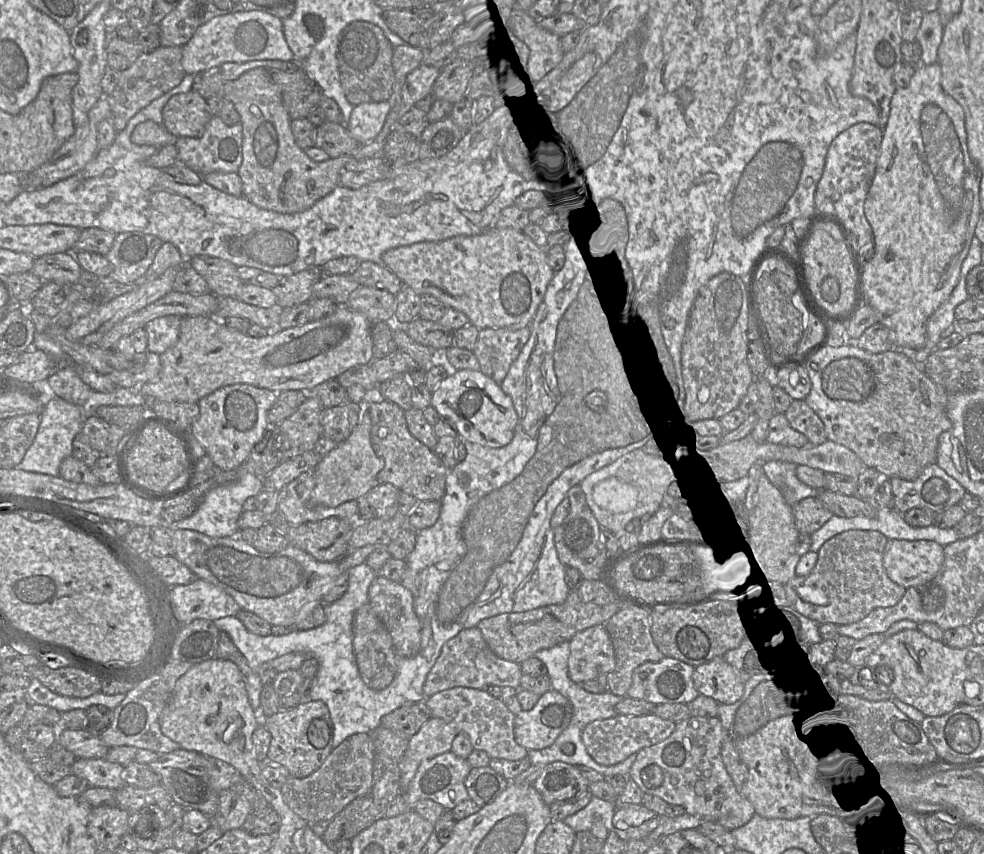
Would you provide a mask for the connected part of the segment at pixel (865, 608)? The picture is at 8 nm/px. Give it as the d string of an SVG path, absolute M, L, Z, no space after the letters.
M848 530L827 540L818 551L814 569L787 584L792 606L819 624L846 625L865 618L872 610L896 605L905 587L893 582L883 567L888 539L879 531Z

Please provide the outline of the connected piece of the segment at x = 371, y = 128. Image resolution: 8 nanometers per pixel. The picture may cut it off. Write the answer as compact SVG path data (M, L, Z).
M388 101L354 106L347 125L350 135L362 144L373 141L381 132L389 111Z

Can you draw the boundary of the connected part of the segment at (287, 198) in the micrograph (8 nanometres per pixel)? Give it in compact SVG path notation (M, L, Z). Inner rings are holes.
M251 69L239 78L225 82L222 95L234 104L243 127L243 161L237 172L242 181L242 196L259 208L293 214L309 209L339 185L340 169L354 156L347 154L323 162L315 162L307 156L294 140L291 118L283 105L279 86L270 76L270 69Z

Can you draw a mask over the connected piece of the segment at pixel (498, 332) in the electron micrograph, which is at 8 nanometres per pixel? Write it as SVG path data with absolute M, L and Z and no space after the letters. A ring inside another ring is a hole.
M531 326L520 329L481 329L473 350L480 371L501 384L530 335Z

